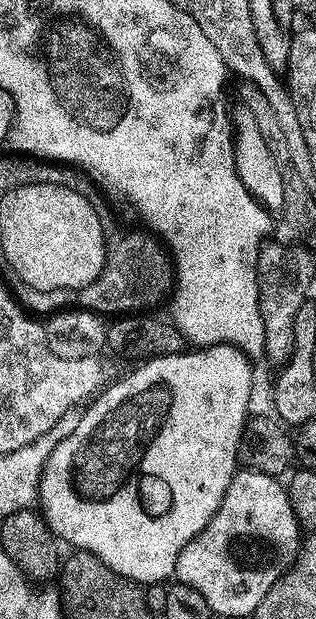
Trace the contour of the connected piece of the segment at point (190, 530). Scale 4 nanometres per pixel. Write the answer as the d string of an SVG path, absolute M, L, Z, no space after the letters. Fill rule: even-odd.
M212 344L190 351L194 352L183 350L175 356L156 356L147 359L139 363L142 365L135 372L128 373L123 380L116 381L114 385L111 383L105 390L97 393L85 409L87 412L78 416L76 430L72 430L72 434L68 434L58 443L56 450L52 450L42 472L42 481L38 484L40 511L55 537L63 545L71 544L71 549L96 554L96 558L100 558L104 566L116 570L116 574L134 581L139 586L158 584L161 580L169 581L173 577L180 550L184 550L184 546L188 546L188 542L192 542L192 538L196 538L196 534L200 534L200 530L208 526L235 472L240 468L238 451L242 445L242 432L245 431L246 421L251 415L250 391L254 388L254 372L250 369L252 361L233 344Z

